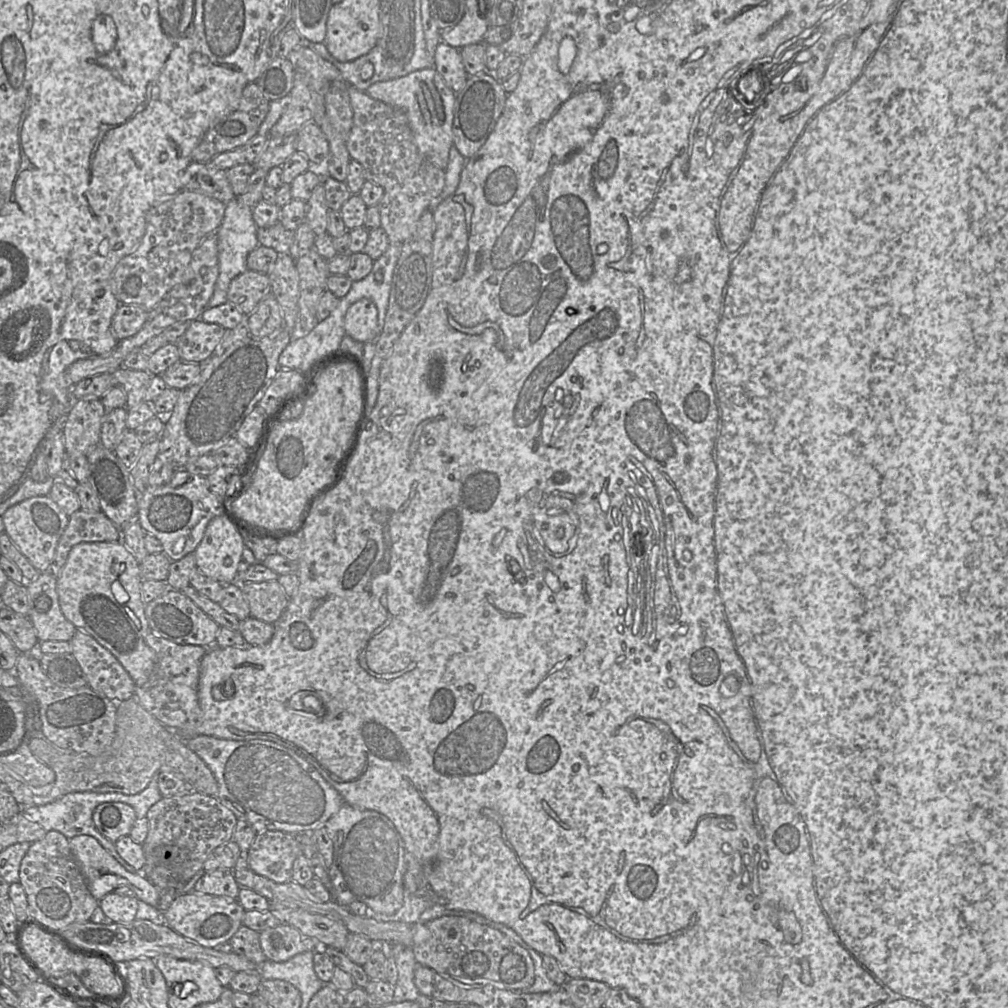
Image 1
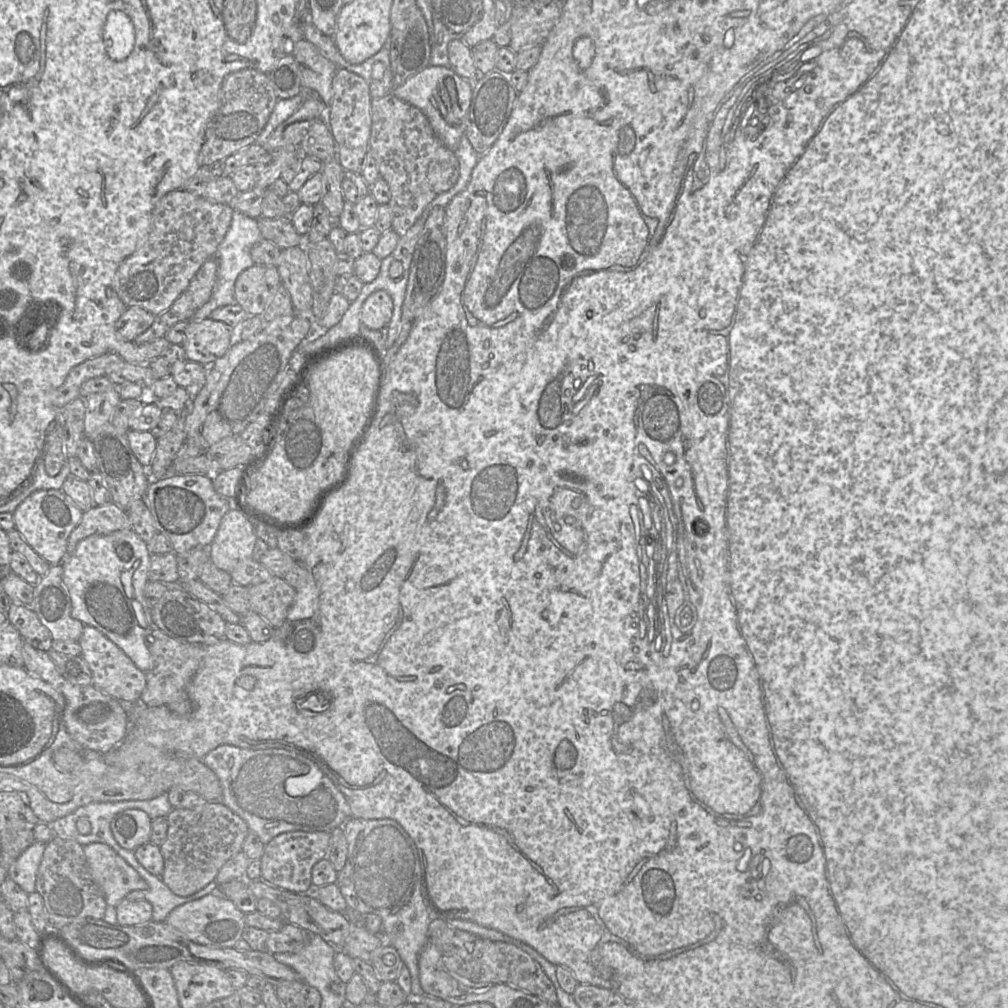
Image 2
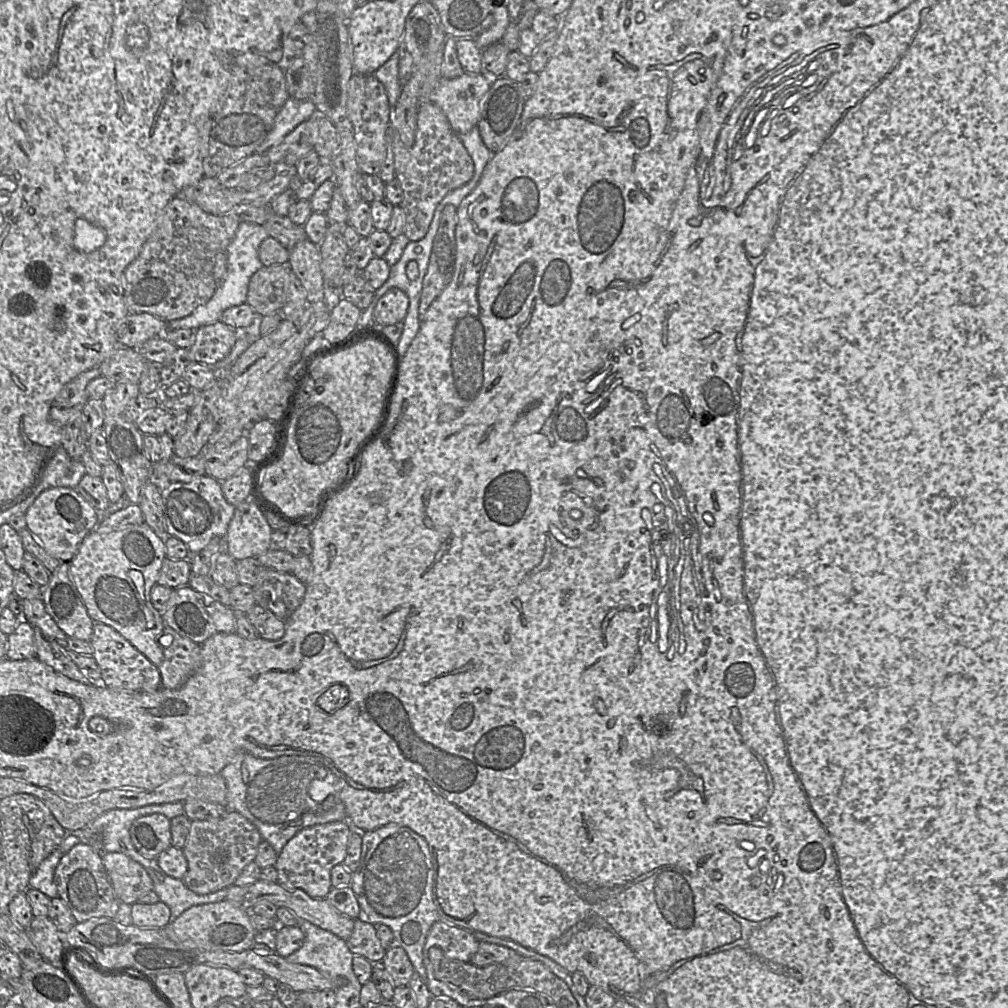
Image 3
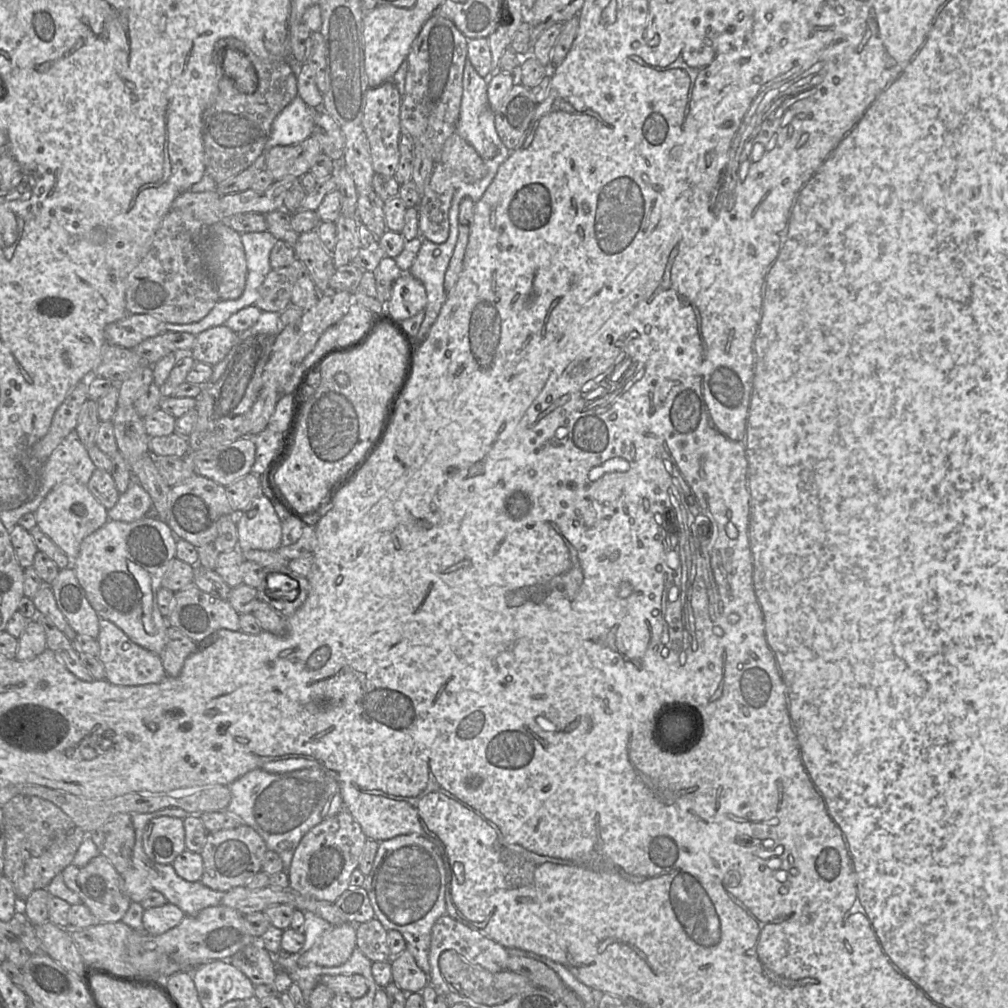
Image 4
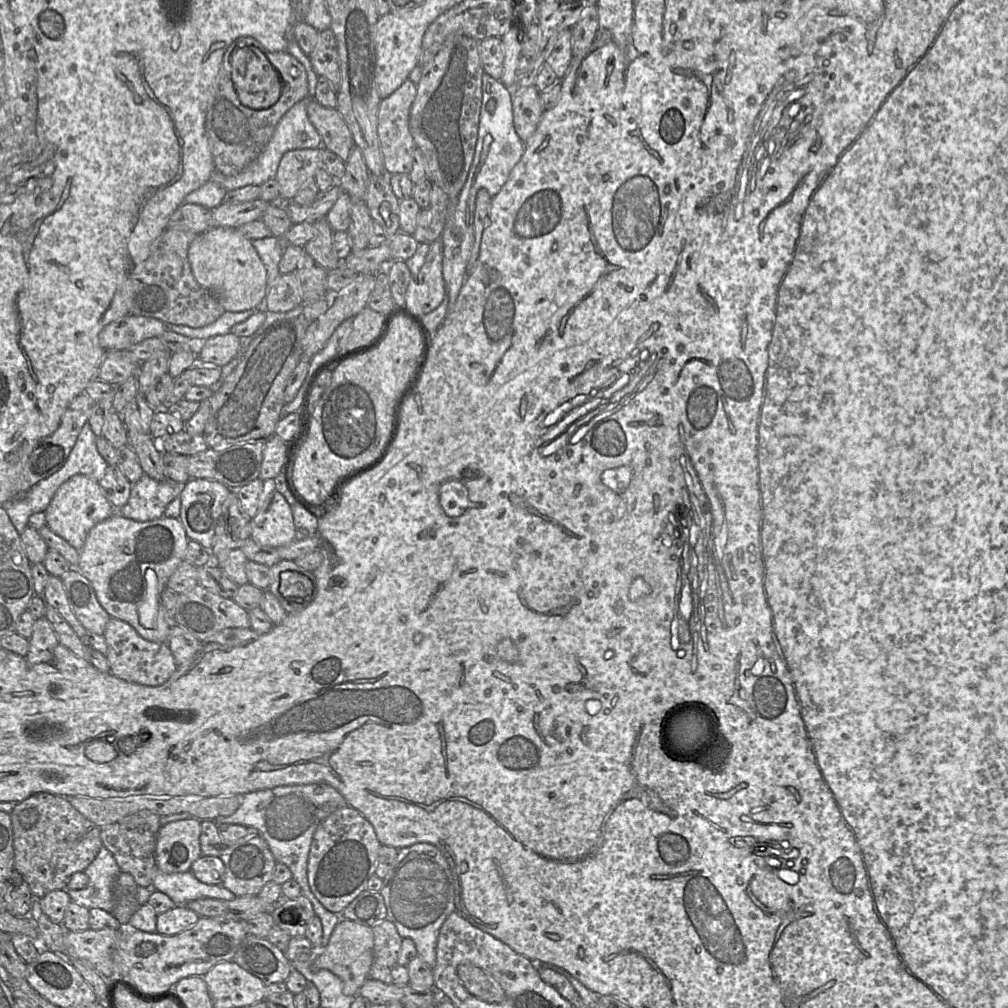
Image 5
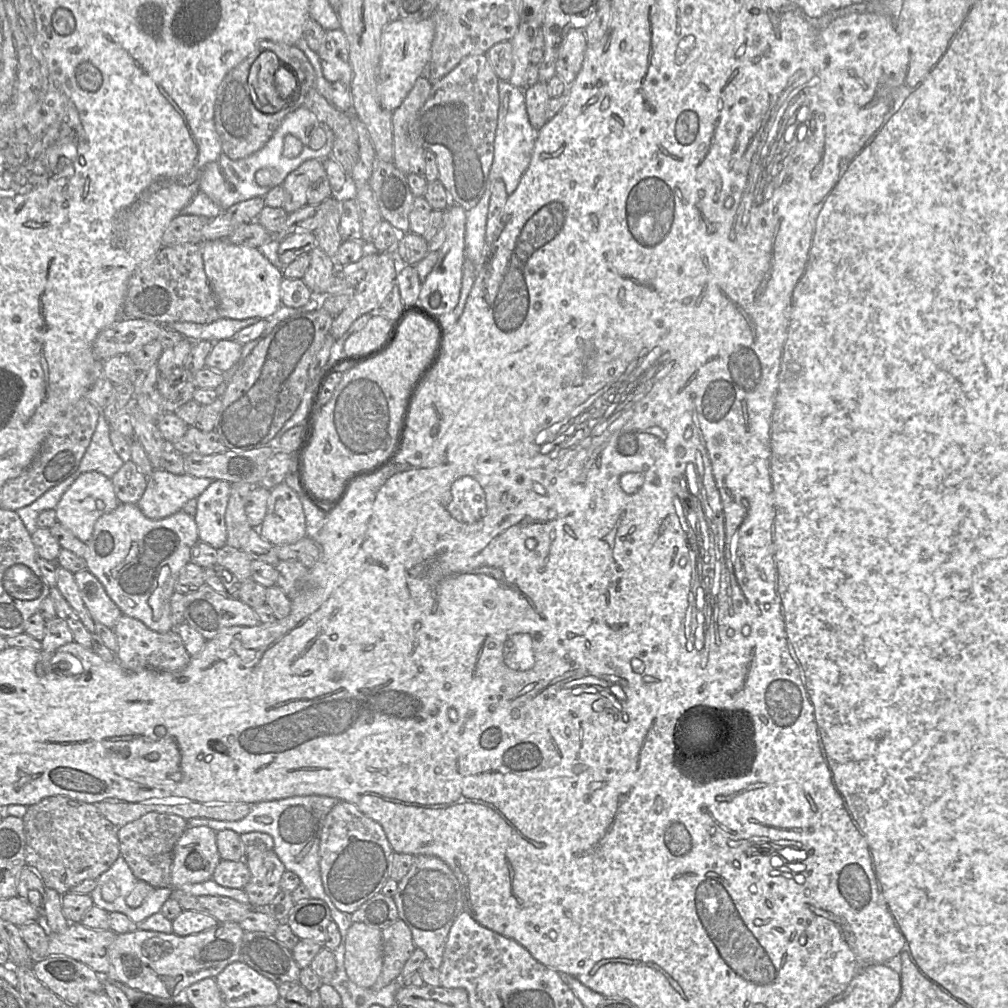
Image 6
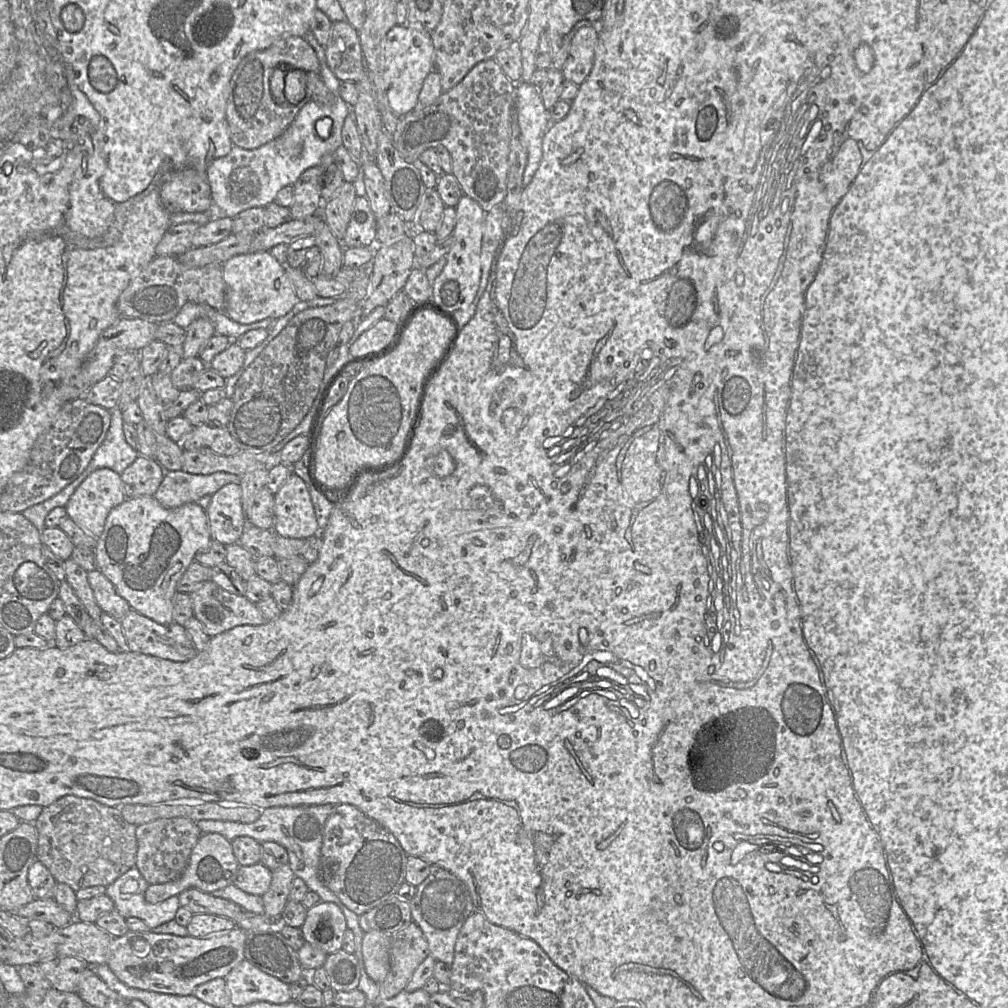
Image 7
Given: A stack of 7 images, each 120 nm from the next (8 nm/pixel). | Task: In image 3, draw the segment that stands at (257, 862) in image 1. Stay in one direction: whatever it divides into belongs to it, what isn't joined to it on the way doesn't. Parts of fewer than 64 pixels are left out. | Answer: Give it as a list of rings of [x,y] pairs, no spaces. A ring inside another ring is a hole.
[[[347,821],[331,822],[320,824],[300,830],[284,846],[281,853],[277,856],[275,869],[278,872],[277,883],[288,890],[301,889],[312,898],[326,898],[332,889],[331,870],[334,866],[342,864],[346,854],[352,826]]]

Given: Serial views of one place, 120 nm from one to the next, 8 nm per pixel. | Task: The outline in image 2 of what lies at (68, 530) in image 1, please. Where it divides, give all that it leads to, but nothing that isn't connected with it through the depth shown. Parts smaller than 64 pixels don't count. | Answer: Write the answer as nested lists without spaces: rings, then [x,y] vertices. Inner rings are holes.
[[[113,503],[93,507],[83,512],[80,523],[67,542],[67,556],[72,555],[78,542],[92,535],[108,535],[119,530],[131,530],[127,511]]]

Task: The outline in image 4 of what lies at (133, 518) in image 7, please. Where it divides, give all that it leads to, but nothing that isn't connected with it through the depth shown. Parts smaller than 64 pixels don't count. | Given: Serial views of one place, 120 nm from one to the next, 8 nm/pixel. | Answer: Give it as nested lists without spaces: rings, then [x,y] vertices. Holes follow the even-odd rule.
[[[143,517],[129,523],[108,520],[82,540],[76,558],[68,565],[73,568],[87,600],[99,618],[112,622],[132,642],[157,655],[164,648],[166,630],[170,627],[158,609],[157,592],[169,562],[175,558],[176,541],[168,524],[158,518]]]

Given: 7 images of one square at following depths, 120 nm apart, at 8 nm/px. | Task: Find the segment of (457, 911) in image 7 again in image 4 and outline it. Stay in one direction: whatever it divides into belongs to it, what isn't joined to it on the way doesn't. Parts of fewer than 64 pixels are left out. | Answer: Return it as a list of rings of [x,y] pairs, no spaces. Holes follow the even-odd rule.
[[[403,834],[391,839],[377,841],[379,842],[379,846],[377,849],[377,853],[373,862],[373,866],[369,874],[367,874],[364,878],[364,883],[362,888],[364,888],[369,896],[370,902],[375,912],[375,918],[384,926],[384,928],[389,930],[397,930],[399,931],[403,938],[405,939],[406,946],[408,951],[413,955],[417,965],[419,968],[423,970],[425,974],[429,977],[429,984],[430,984],[430,962],[429,962],[429,950],[431,944],[431,936],[432,936],[432,929],[436,921],[443,915],[446,914],[446,901],[445,901],[445,888],[446,888],[446,867],[442,856],[440,855],[436,846],[430,842],[429,840],[425,839],[418,834]]]

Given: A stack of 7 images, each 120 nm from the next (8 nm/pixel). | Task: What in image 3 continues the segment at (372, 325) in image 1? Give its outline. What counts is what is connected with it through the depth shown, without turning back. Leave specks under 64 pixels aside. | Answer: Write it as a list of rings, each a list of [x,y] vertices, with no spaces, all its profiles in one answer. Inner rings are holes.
[[[391,288],[378,300],[373,310],[375,324],[392,325],[403,321],[409,307],[407,294],[398,289]]]

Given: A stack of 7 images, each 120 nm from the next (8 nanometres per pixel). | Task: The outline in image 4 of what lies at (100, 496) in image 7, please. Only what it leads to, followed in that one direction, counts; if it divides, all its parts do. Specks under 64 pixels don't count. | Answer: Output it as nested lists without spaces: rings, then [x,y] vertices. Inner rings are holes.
[[[64,482],[54,487],[35,511],[36,525],[70,559],[75,559],[82,540],[108,521],[108,510],[91,494],[87,485]]]

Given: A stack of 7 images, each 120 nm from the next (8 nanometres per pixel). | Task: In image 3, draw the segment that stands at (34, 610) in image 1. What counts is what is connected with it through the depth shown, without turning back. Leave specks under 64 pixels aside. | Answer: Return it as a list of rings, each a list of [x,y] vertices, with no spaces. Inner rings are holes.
[[[69,562],[61,563],[51,573],[47,585],[43,587],[41,599],[44,603],[46,612],[67,637],[82,641],[90,641],[93,633],[94,621],[89,616],[79,593],[69,577]]]

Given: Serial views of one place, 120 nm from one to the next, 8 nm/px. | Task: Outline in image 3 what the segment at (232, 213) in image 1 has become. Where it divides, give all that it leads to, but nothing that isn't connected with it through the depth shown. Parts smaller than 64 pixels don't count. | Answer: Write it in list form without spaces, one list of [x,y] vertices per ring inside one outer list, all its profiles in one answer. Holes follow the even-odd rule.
[[[240,221],[236,233],[226,247],[227,266],[226,275],[221,284],[218,285],[212,298],[205,304],[197,307],[190,315],[167,322],[170,330],[191,329],[220,321],[223,312],[231,307],[246,303],[248,285],[252,275],[264,265],[261,262],[258,250],[260,244],[270,237],[263,225]]]

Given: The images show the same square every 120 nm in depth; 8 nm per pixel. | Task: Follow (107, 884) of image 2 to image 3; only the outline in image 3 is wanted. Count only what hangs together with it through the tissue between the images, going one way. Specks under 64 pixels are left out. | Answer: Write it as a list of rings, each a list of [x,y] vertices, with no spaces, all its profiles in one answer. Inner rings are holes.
[[[103,852],[102,862],[112,884],[113,890],[120,902],[132,905],[148,891],[153,890],[153,882],[147,871],[129,856],[120,852]]]

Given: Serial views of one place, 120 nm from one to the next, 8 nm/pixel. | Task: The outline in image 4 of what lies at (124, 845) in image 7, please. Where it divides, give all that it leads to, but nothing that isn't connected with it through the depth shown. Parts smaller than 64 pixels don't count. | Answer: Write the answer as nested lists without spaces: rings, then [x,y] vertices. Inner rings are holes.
[[[18,795],[10,799],[3,807],[5,825],[5,853],[3,875],[13,885],[16,900],[16,913],[21,911],[21,900],[26,900],[38,889],[45,889],[51,880],[70,864],[88,834],[78,827],[72,819],[52,802],[31,795]]]

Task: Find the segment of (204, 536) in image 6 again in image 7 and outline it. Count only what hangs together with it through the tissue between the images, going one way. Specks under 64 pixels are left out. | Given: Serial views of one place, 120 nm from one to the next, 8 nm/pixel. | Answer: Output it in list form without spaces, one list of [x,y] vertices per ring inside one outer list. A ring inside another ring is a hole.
[[[229,483],[211,495],[206,509],[211,539],[223,545],[238,543],[247,519],[241,503],[241,487]]]

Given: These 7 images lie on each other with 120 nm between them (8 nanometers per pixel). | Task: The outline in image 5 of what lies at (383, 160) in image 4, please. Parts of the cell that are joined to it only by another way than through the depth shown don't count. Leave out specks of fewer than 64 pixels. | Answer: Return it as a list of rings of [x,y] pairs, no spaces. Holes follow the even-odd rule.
[[[407,79],[395,92],[381,100],[378,111],[378,137],[384,165],[391,174],[408,174],[415,162],[416,145],[409,130],[409,117],[417,94],[417,84]]]

